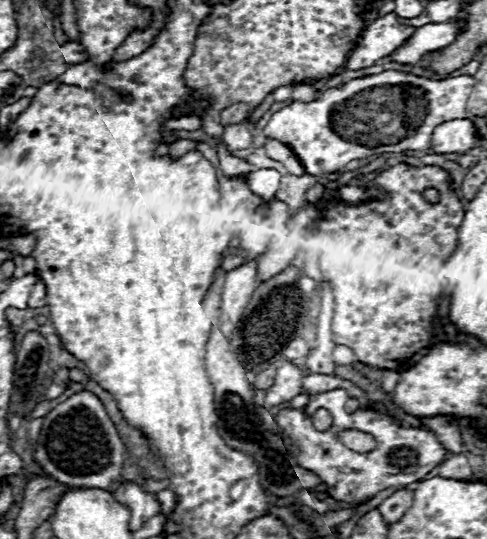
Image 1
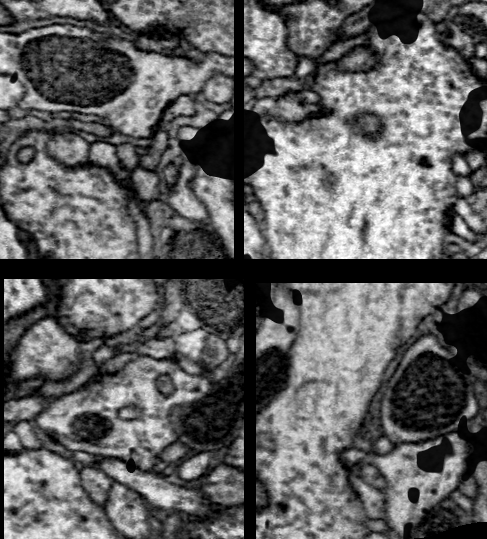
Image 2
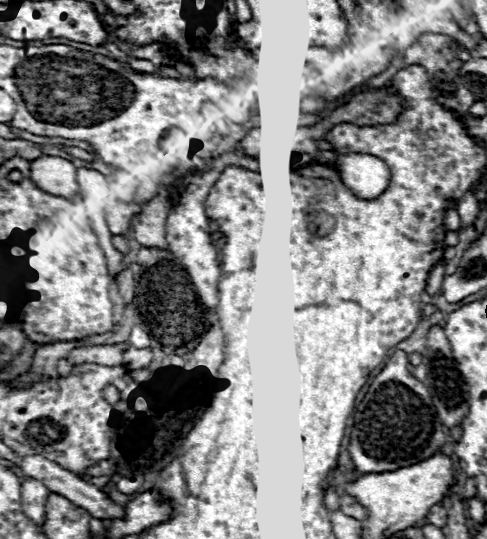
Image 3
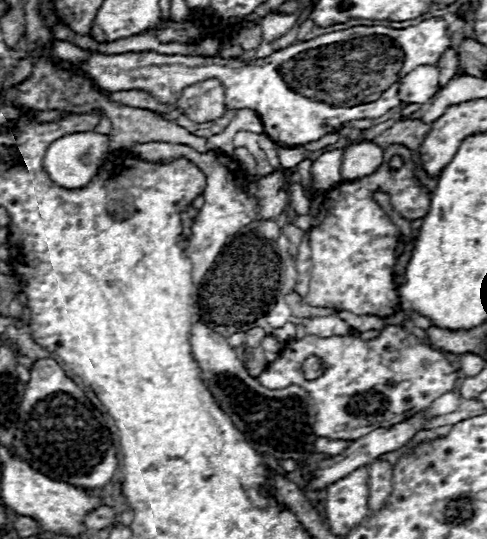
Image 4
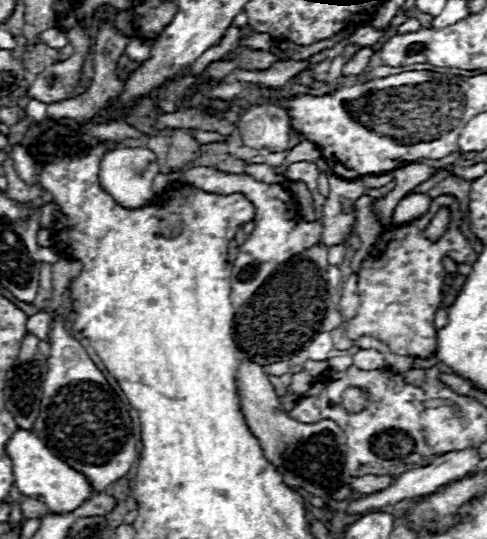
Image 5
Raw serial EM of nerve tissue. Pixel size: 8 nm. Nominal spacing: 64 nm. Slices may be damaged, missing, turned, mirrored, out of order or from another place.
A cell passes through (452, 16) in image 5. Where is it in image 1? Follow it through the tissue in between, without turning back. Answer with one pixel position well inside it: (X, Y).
(440, 11)

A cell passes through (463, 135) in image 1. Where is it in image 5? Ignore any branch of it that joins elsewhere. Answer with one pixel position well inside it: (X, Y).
(478, 134)

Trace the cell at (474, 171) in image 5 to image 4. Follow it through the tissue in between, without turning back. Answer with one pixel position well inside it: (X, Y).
(456, 92)

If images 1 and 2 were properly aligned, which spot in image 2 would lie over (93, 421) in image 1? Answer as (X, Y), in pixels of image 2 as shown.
(414, 372)

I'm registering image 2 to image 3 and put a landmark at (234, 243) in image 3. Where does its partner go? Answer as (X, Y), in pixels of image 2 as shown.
(271, 201)

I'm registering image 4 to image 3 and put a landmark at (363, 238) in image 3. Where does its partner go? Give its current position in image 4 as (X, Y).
(74, 221)

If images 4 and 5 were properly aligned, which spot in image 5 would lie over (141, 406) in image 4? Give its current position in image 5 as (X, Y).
(173, 426)

